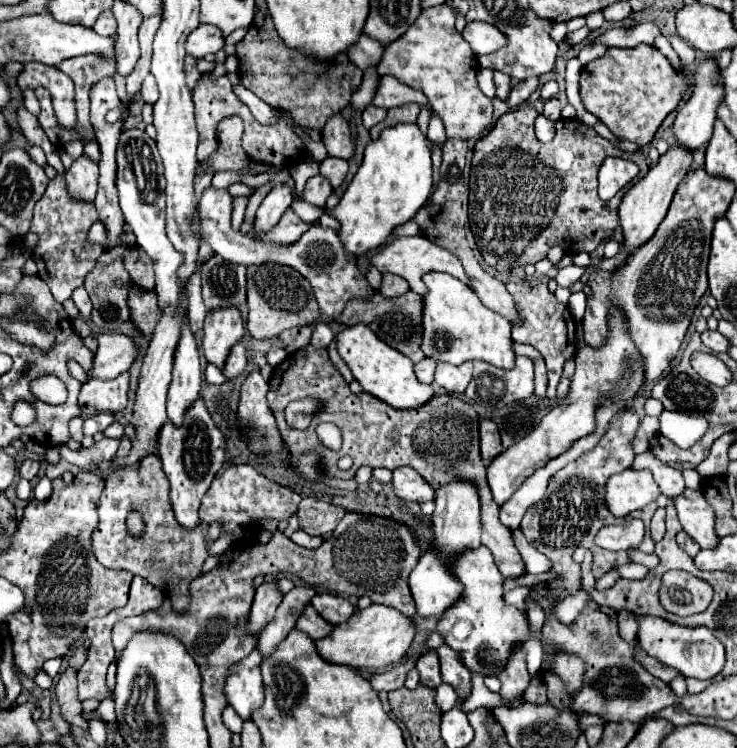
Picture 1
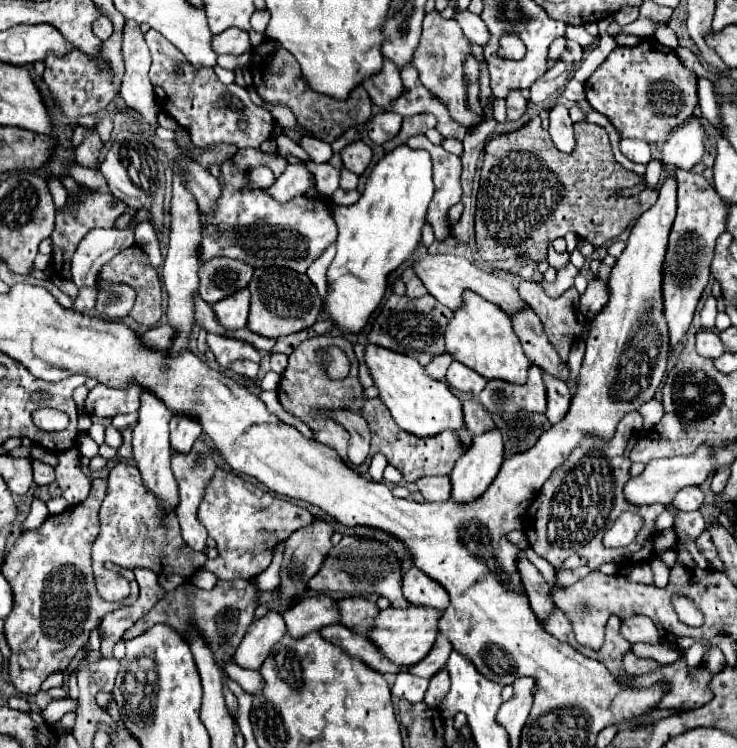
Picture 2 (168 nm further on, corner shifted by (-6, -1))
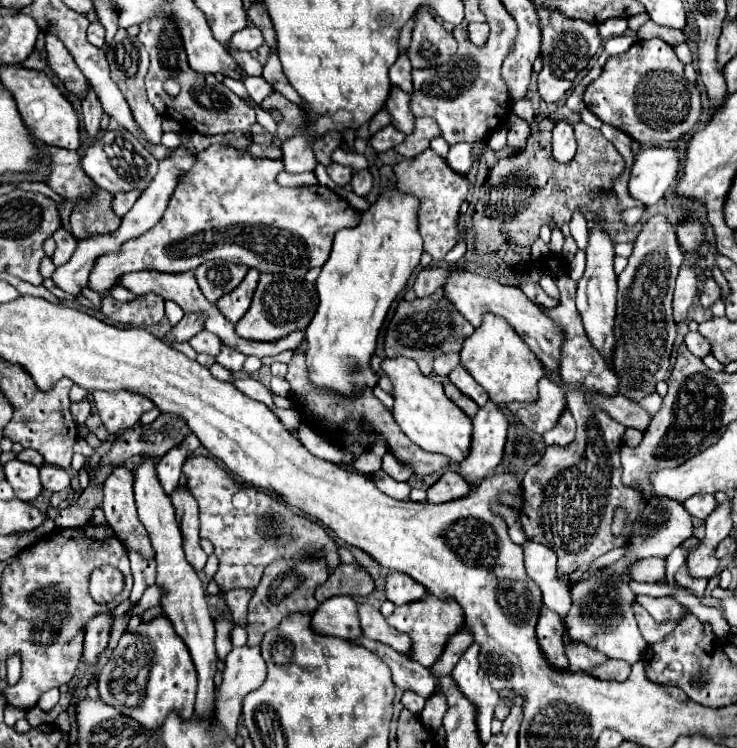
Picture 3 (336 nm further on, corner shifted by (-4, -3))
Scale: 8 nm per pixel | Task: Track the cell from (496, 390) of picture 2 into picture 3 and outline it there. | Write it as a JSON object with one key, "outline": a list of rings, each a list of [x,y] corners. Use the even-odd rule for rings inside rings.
{"outline":[[[544,377],[540,379],[540,399],[536,403],[510,403],[508,409],[520,419],[522,425],[542,435],[564,415],[566,395],[560,385]]]}

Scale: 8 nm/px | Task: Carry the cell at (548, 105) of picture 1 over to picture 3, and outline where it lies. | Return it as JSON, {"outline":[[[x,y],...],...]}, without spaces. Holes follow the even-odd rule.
{"outline":[[[558,121],[552,131],[552,151],[554,159],[560,163],[568,163],[576,153],[574,129],[566,121]]]}

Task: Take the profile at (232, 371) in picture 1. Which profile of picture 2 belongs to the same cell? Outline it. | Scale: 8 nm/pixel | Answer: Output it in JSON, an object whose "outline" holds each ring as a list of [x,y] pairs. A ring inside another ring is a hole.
{"outline":[[[208,333],[206,341],[208,341],[218,365],[224,367],[224,369],[228,369],[238,359],[250,359],[250,361],[256,361],[256,363],[260,361],[260,353],[250,343],[246,343],[242,339]]]}

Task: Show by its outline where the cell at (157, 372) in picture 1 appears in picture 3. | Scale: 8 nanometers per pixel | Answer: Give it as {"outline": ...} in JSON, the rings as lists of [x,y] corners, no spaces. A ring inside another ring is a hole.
{"outline":[[[146,457],[142,459],[142,465],[136,471],[134,479],[134,495],[136,495],[136,505],[138,505],[138,517],[142,525],[148,531],[150,543],[154,547],[154,559],[158,563],[158,577],[156,585],[162,589],[162,599],[160,607],[164,615],[172,621],[176,633],[182,637],[186,643],[192,661],[198,671],[198,695],[196,695],[196,713],[200,717],[208,715],[212,709],[212,699],[214,699],[214,673],[216,673],[216,649],[214,649],[214,619],[210,615],[208,603],[206,603],[206,593],[204,587],[192,569],[192,565],[184,557],[182,549],[182,539],[180,539],[180,529],[176,523],[176,511],[170,503],[170,497],[160,491],[160,483],[156,483],[156,459]]]}

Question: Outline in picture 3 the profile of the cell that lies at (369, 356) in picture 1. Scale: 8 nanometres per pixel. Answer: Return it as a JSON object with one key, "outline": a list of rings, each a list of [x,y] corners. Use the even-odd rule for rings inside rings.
{"outline":[[[384,359],[382,367],[394,383],[392,415],[400,429],[424,451],[448,457],[452,465],[462,463],[472,443],[472,419],[444,395],[444,389],[438,381],[422,375],[412,359]]]}

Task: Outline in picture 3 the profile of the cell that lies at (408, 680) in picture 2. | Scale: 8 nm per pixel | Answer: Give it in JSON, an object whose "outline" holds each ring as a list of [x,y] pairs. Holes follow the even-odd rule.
{"outline":[[[412,691],[404,693],[404,697],[402,697],[402,705],[406,709],[410,709],[414,715],[420,715],[422,713],[424,703],[426,703],[426,699],[420,699],[420,695],[412,695]]]}

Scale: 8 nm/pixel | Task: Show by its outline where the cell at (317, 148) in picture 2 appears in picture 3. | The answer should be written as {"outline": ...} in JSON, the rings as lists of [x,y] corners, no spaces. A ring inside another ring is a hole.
{"outline":[[[336,149],[332,153],[332,159],[336,163],[342,163],[342,165],[348,165],[352,169],[370,169],[368,161],[364,155],[358,155],[358,153],[350,153],[350,151],[342,151],[342,149]]]}

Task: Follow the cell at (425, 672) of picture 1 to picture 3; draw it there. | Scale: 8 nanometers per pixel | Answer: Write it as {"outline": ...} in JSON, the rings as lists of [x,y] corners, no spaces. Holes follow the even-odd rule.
{"outline":[[[438,691],[438,695],[432,695],[432,699],[426,701],[426,707],[420,715],[420,721],[430,729],[430,731],[438,731],[442,727],[442,717],[448,711],[448,703],[444,699],[444,695]]]}

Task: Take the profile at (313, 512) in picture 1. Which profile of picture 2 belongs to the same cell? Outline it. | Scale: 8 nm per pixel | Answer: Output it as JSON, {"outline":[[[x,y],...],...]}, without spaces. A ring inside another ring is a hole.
{"outline":[[[314,517],[310,525],[294,531],[288,539],[286,539],[286,549],[284,549],[284,561],[282,561],[282,571],[280,571],[280,589],[282,589],[282,599],[292,599],[298,597],[306,591],[308,587],[308,579],[320,569],[326,553],[332,549],[330,537],[334,533],[334,527],[324,521],[322,517]]]}

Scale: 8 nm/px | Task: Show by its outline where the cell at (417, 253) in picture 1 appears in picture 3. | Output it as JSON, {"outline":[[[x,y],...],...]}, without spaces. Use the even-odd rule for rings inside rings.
{"outline":[[[454,269],[448,283],[444,285],[444,291],[446,291],[448,299],[454,303],[454,307],[474,325],[474,329],[478,329],[482,325],[482,317],[486,313],[500,315],[530,345],[530,349],[536,353],[536,357],[542,361],[542,365],[548,373],[560,371],[564,331],[540,307],[536,307],[532,301],[528,301],[528,297],[522,293],[522,289],[500,285],[494,277],[480,277],[480,275],[468,273],[468,271]]]}

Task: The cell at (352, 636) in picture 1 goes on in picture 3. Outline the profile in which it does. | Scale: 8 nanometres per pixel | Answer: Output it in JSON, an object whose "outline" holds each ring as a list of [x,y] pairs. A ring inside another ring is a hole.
{"outline":[[[428,593],[426,597],[422,597],[416,603],[396,607],[394,613],[388,617],[388,623],[394,629],[398,629],[402,633],[408,633],[412,637],[412,641],[414,641],[412,659],[418,661],[424,667],[432,667],[440,659],[440,655],[444,651],[444,645],[448,643],[450,635],[454,635],[460,629],[460,625],[464,623],[464,611],[454,599],[440,599],[432,593]]]}

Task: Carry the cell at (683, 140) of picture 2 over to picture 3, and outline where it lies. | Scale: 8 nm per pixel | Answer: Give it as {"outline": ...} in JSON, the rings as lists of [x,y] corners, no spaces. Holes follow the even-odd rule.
{"outline":[[[650,147],[634,157],[628,193],[646,207],[660,201],[678,175],[678,151]]]}

